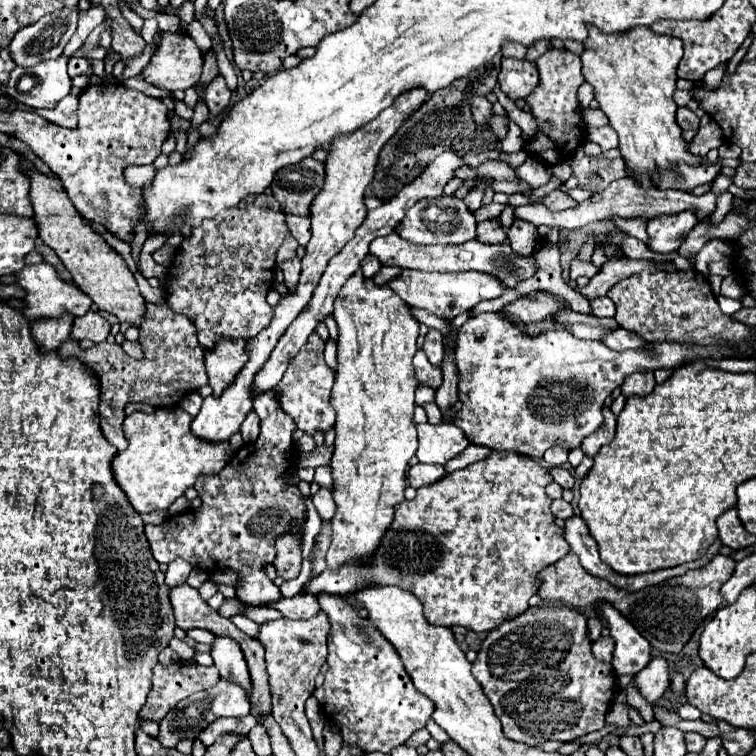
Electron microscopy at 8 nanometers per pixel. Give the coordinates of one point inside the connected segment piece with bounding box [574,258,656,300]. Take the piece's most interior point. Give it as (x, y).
(614, 270)

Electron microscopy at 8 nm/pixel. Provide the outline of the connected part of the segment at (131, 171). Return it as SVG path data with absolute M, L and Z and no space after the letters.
M150 164L150 166L134 166L134 168L126 168L124 176L126 176L126 182L130 186L150 188L152 180L156 176L156 168L154 168L154 164Z

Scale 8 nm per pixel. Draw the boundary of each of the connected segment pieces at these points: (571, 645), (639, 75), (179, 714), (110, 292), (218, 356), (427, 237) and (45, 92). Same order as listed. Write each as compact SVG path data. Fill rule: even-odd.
M534 606L524 610L520 616L506 618L498 628L486 634L478 656L472 662L472 674L482 684L496 716L502 720L504 734L510 740L528 746L536 746L546 740L572 742L584 734L600 730L618 692L612 664L600 662L592 656L586 616L568 606Z
M588 26L588 38L580 54L582 74L594 86L600 110L620 136L620 152L626 166L634 170L634 180L642 188L654 188L650 176L656 168L668 168L678 160L700 164L700 158L688 152L688 142L682 140L682 128L676 124L678 106L672 94L676 90L676 66L680 58L680 38L662 36L650 28L604 34L596 26Z
M220 678L214 686L192 694L190 698L182 700L172 712L168 712L168 716L160 722L158 740L160 740L160 744L164 744L164 748L174 748L182 736L196 738L196 734L192 734L192 730L194 732L204 730L208 724L212 724L214 720L218 720L222 716L248 716L248 714L250 714L250 708L248 708L244 688L240 684Z
M20 156L20 170L30 178L30 202L34 208L34 220L40 230L40 240L58 254L78 288L86 296L90 296L92 302L100 306L100 310L118 316L120 322L140 324L140 320L144 318L146 302L140 296L134 274L130 272L122 256L100 234L94 232L88 220L80 216L56 176L38 172L34 164L24 156Z
M218 340L210 350L204 352L204 364L208 374L208 384L214 390L214 396L220 396L224 388L236 378L240 366L244 366L246 340Z
M438 196L418 200L404 216L404 220L394 230L400 238L410 240L412 244L464 244L476 238L476 220L462 200L456 196Z
M60 56L56 60L46 60L46 62L40 62L32 68L20 68L16 66L12 72L10 72L10 80L6 84L6 92L20 100L22 104L26 104L28 108L54 108L64 96L70 94L70 88L72 88L72 80L66 72L66 64L68 64L68 58L66 56ZM22 76L30 76L34 78L34 88L30 92L20 92L16 90L14 86L18 86L20 78Z

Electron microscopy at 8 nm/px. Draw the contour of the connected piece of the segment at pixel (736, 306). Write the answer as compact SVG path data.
M718 298L718 304L720 304L720 308L722 308L722 312L724 314L734 314L734 312L738 312L740 308L742 308L742 300L732 300L732 298Z

